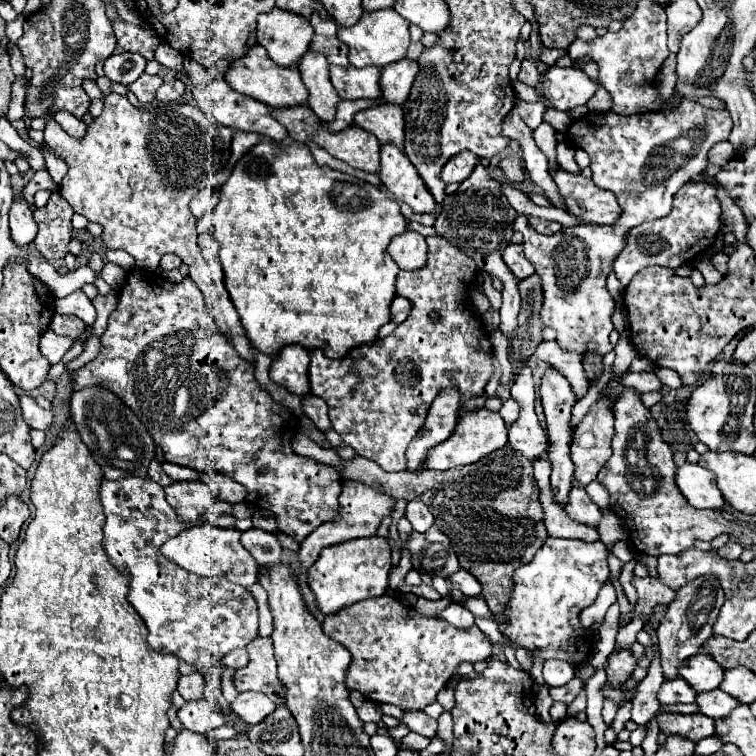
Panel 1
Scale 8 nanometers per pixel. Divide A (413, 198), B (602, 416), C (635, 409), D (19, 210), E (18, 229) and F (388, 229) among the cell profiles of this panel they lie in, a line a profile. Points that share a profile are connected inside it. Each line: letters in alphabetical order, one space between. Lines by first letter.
A
B
C
D E
F

